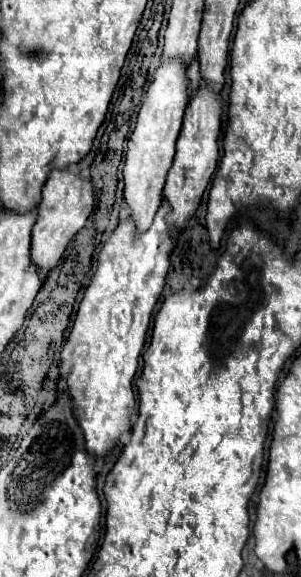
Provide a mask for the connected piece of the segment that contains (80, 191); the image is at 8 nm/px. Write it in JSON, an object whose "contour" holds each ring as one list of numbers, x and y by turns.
{"contour":[[52,170,44,188,42,202,38,204,38,220,32,230,32,260,42,274,50,272,62,258,68,242,74,238,78,230,84,228,88,216,94,210,94,186,92,180,84,180,78,174,66,170]]}

